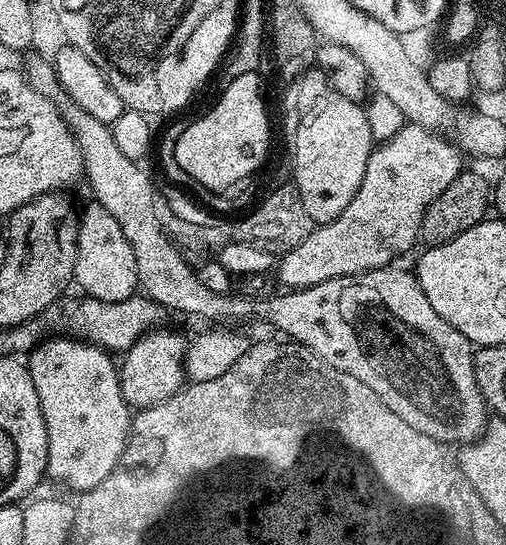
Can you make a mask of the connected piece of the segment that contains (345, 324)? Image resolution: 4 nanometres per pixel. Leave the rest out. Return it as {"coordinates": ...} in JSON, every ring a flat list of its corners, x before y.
{"coordinates":[[49,58,46,59,30,59,24,66,24,74,26,79,32,85,32,89,36,89,44,97,48,97,58,106,58,112,62,114,62,120,70,126,70,132,74,135,76,145,82,154,82,170,84,172,85,182,90,182,90,191,93,202,98,203,104,209,108,209,108,213,112,213,112,218,120,224,120,229,124,233,124,237,128,237,128,245,132,245,132,257,136,257,136,277,138,278,138,286,141,294,145,298,150,299,153,303,158,303,167,312,179,311,182,315,191,315,194,319,212,319,220,323,224,319,246,319,255,311,260,318,266,323,271,323,274,327,279,327,283,331,287,340,304,345,308,349,312,349,312,353,316,353,316,357,320,357,328,365,332,365,332,369,340,369,340,373,348,373,348,377,356,377,356,381,364,381,364,385,368,385,368,389,372,389,376,393,376,397,380,397,380,401,384,401,384,405,388,405,388,409,392,409,392,413,396,413,396,417,400,417,400,421,408,421,408,425,412,425,412,429,416,429,420,433,424,433,428,437,432,437,437,443,443,445,451,445,450,443,458,443,457,445,465,445,473,443,474,440,482,436,482,432,486,430,488,422,488,408,482,399,480,393,480,385,476,385,476,369,474,368,475,348,464,337,464,333,460,333,460,329,452,329,452,325,448,325,448,321,444,321,444,317,440,317,440,313,436,313,436,309,432,309,432,305,428,301,428,297,424,297,424,289,420,289,418,284,418,276,413,270,401,271,398,265,389,267,381,267,380,269,372,269,364,273,356,273,355,275,345,275,344,277,332,277,332,281,320,281,320,285,312,285,311,287,299,287,297,289,287,290,286,295,274,295,271,299,262,299,255,305,246,295,237,295,231,293,224,295,222,293,212,293,212,289,204,286,204,281,200,281,197,270,186,264,181,253,174,248,175,240,168,235,164,226,160,225,159,219,155,218,155,194,156,187,150,184,148,176,142,172,143,164,141,162,124,157,124,153,120,153,120,148,116,145,116,137,112,137,110,127,107,124,96,121,96,117,92,117,89,113,84,113,84,109,80,109,80,105,76,105,68,97,68,93,60,85,60,81,54,72,54,64]]}

